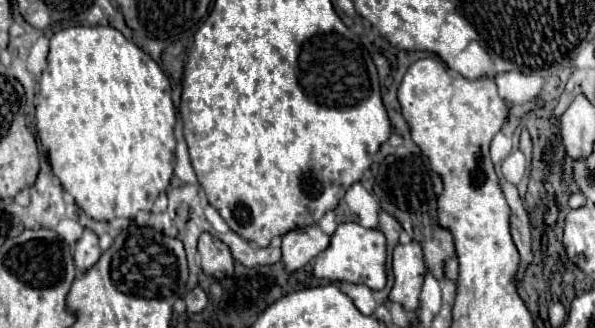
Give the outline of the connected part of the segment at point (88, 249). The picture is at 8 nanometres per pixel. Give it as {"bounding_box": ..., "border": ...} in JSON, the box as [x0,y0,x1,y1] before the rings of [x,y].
{"bounding_box":[74,229,102,273],"border":[[[84,229],[84,235],[80,237],[80,241],[76,243],[76,249],[74,249],[76,267],[82,273],[86,273],[100,259],[100,255],[102,255],[102,251],[98,247],[98,237],[90,229]]]}

